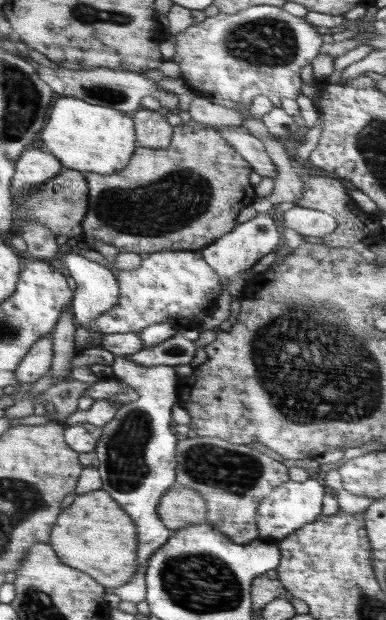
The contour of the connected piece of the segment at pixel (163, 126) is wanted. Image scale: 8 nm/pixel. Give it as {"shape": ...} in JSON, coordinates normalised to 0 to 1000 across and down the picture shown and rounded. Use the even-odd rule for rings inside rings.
{"shape":[[[363,174],[339,184],[352,211],[352,237],[427,240],[438,237],[451,205],[430,194],[430,187],[412,184],[407,179]]]}

